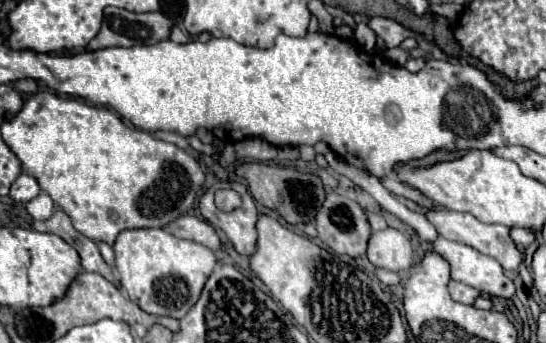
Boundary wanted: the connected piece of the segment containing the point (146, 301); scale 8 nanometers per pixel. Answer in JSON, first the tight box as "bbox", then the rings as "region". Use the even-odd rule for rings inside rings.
{"bbox":[115,228,215,320],"region":[[[163,228],[123,230],[115,244],[115,266],[121,272],[121,288],[145,312],[181,320],[199,300],[199,294],[215,268],[215,254],[203,244],[179,240]]]}

